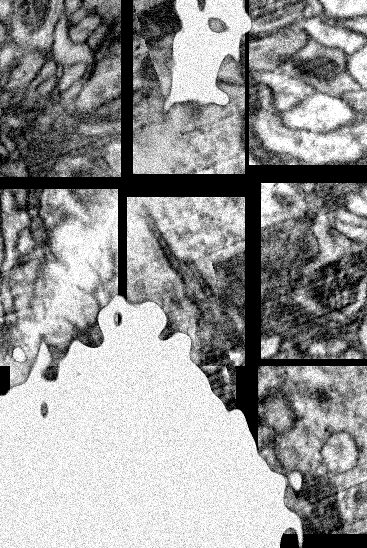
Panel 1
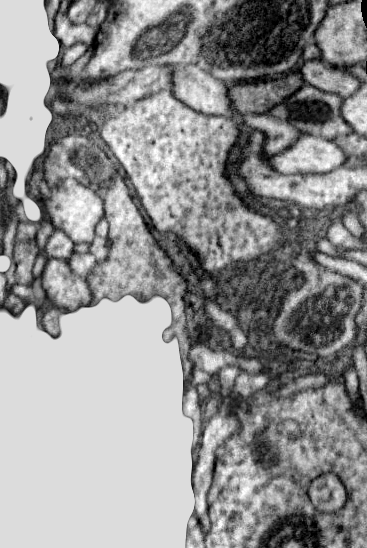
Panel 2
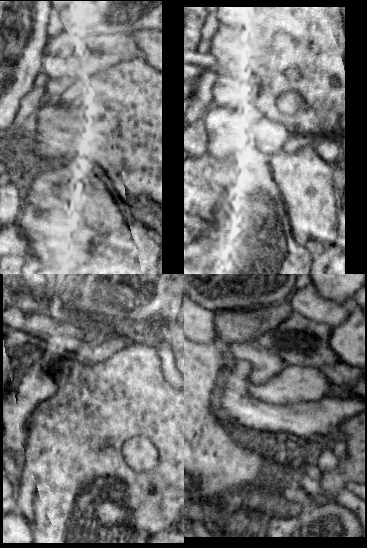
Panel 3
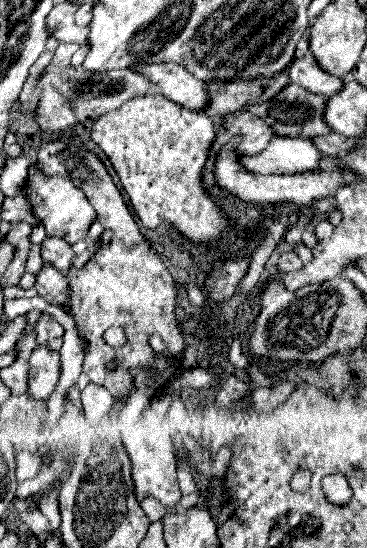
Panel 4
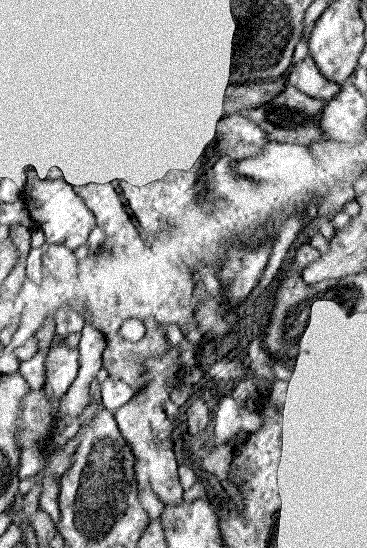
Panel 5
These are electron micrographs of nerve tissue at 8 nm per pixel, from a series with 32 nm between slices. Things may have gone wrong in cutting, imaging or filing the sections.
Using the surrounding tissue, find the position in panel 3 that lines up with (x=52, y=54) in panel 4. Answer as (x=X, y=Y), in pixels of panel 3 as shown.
(x=46, y=86)

